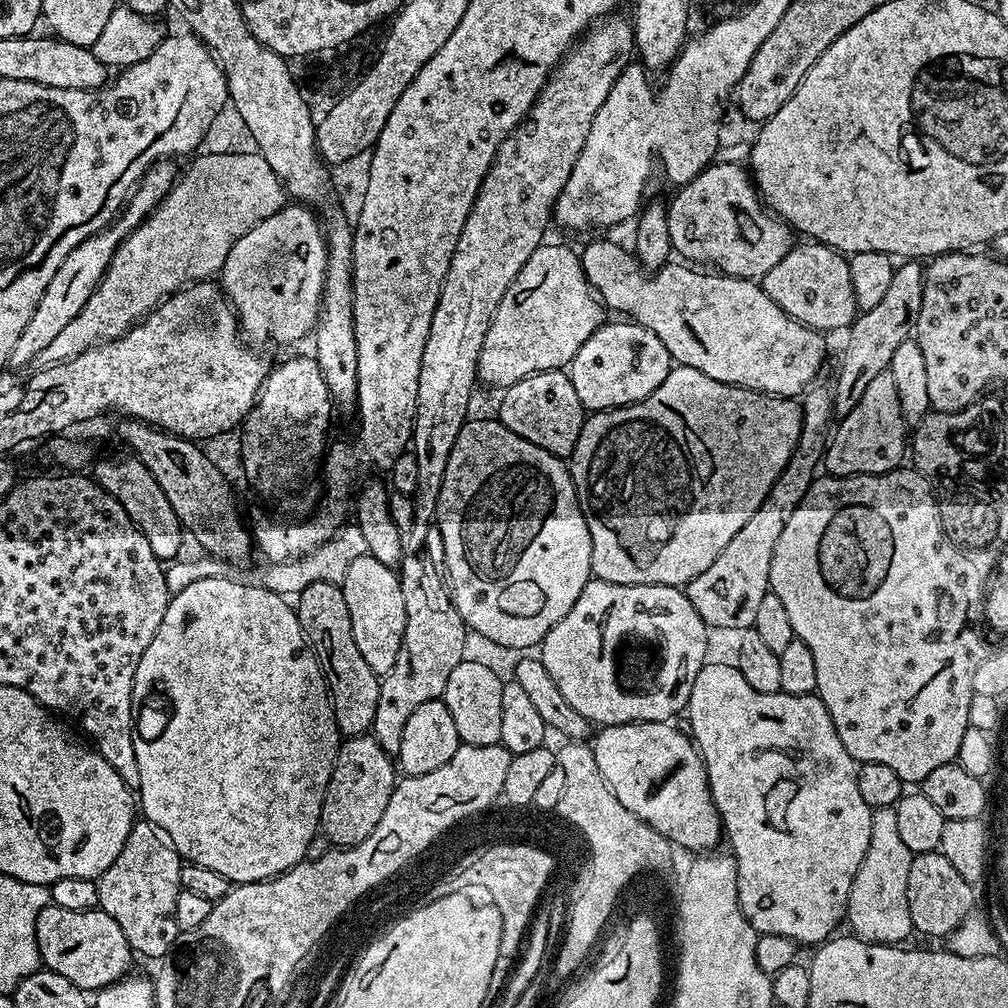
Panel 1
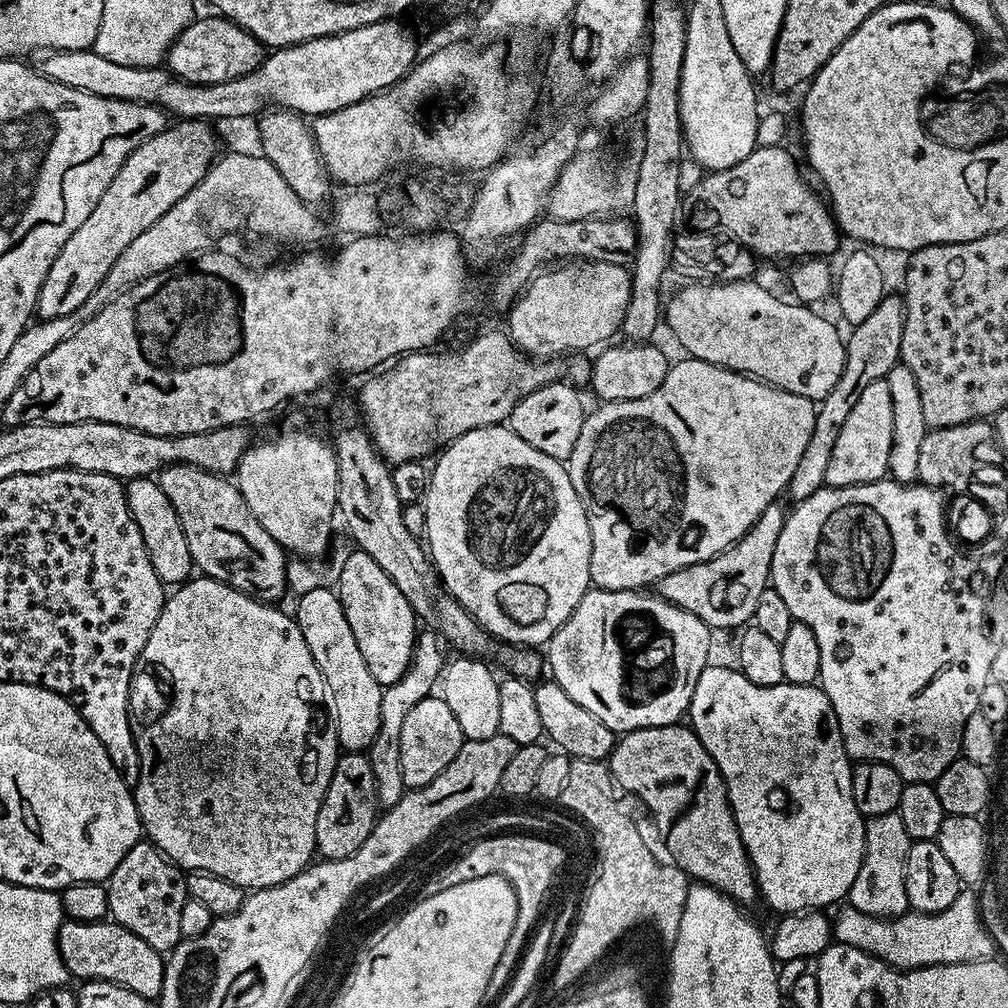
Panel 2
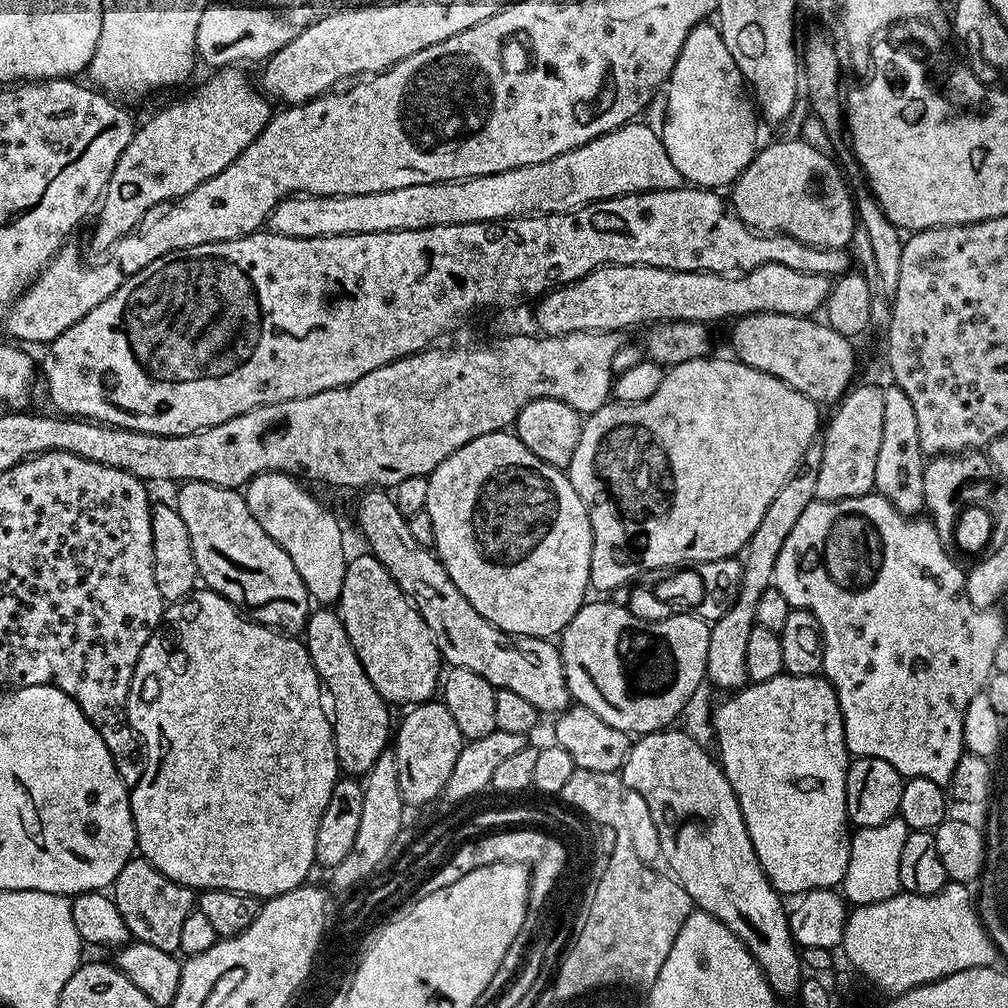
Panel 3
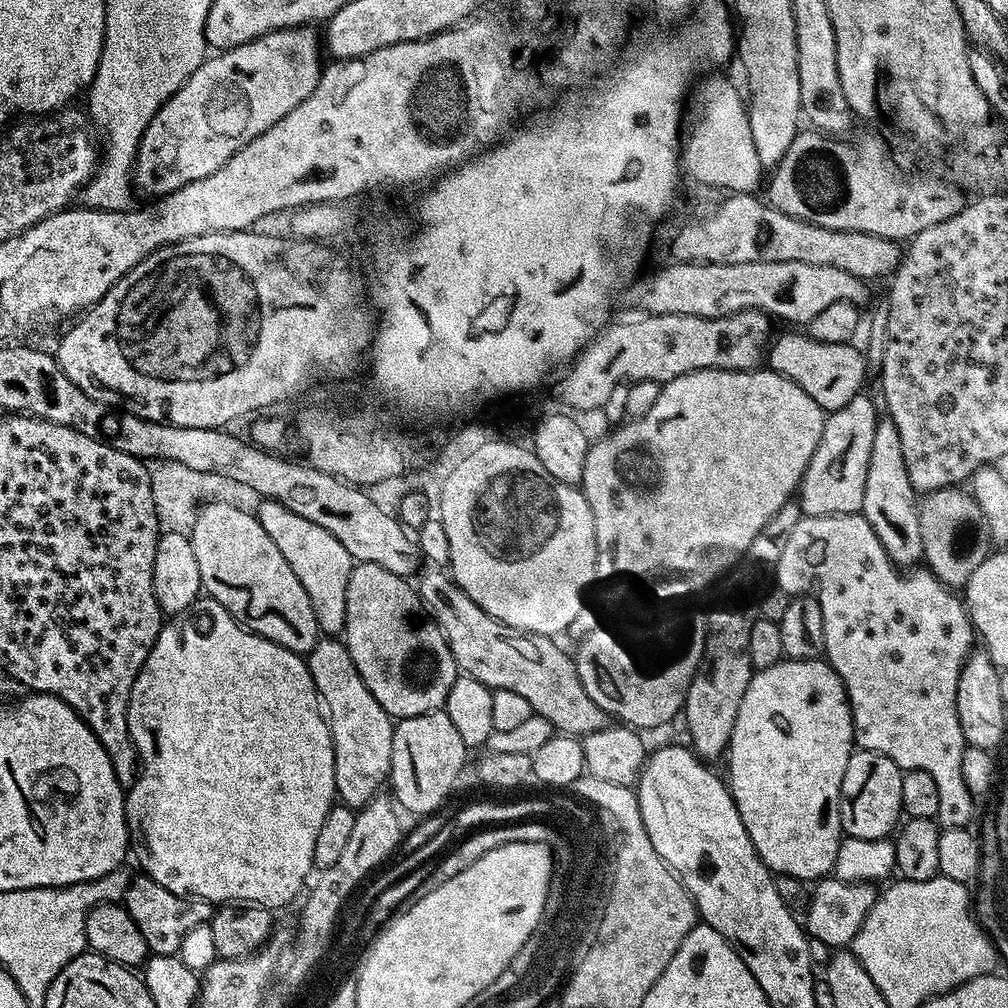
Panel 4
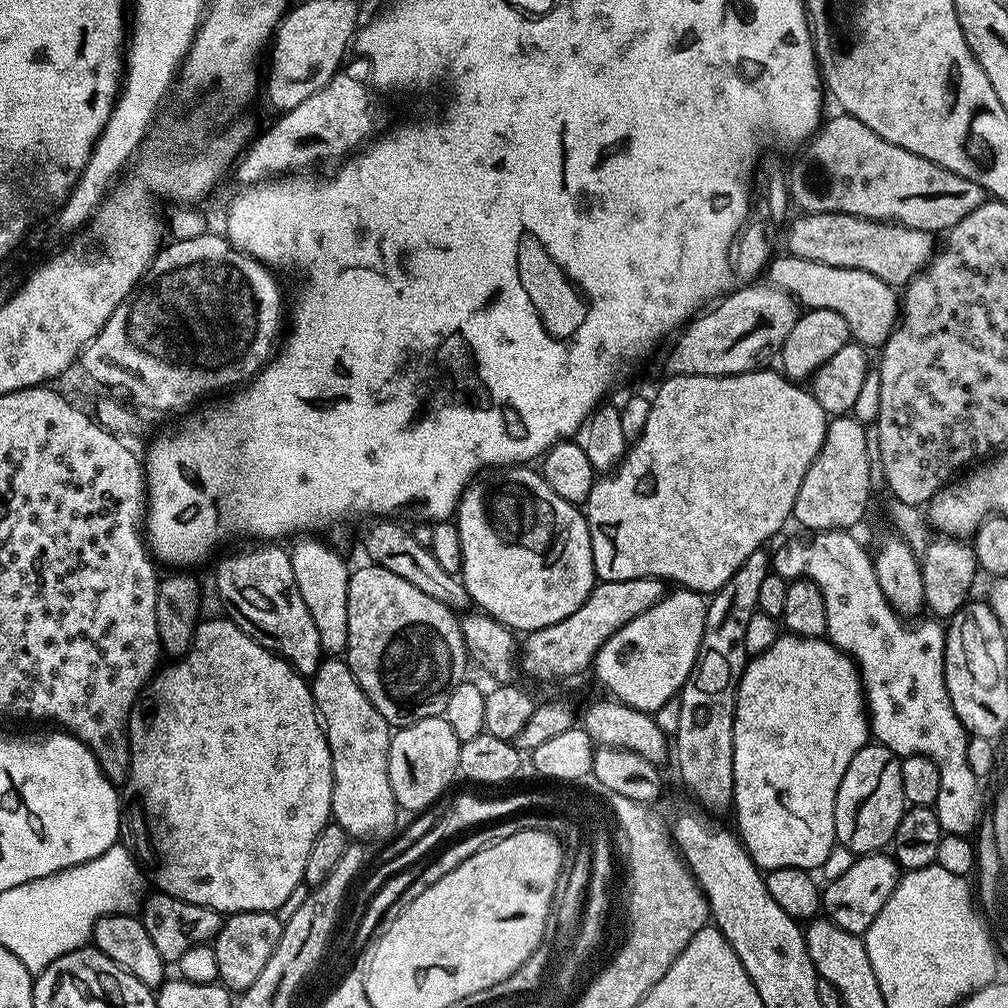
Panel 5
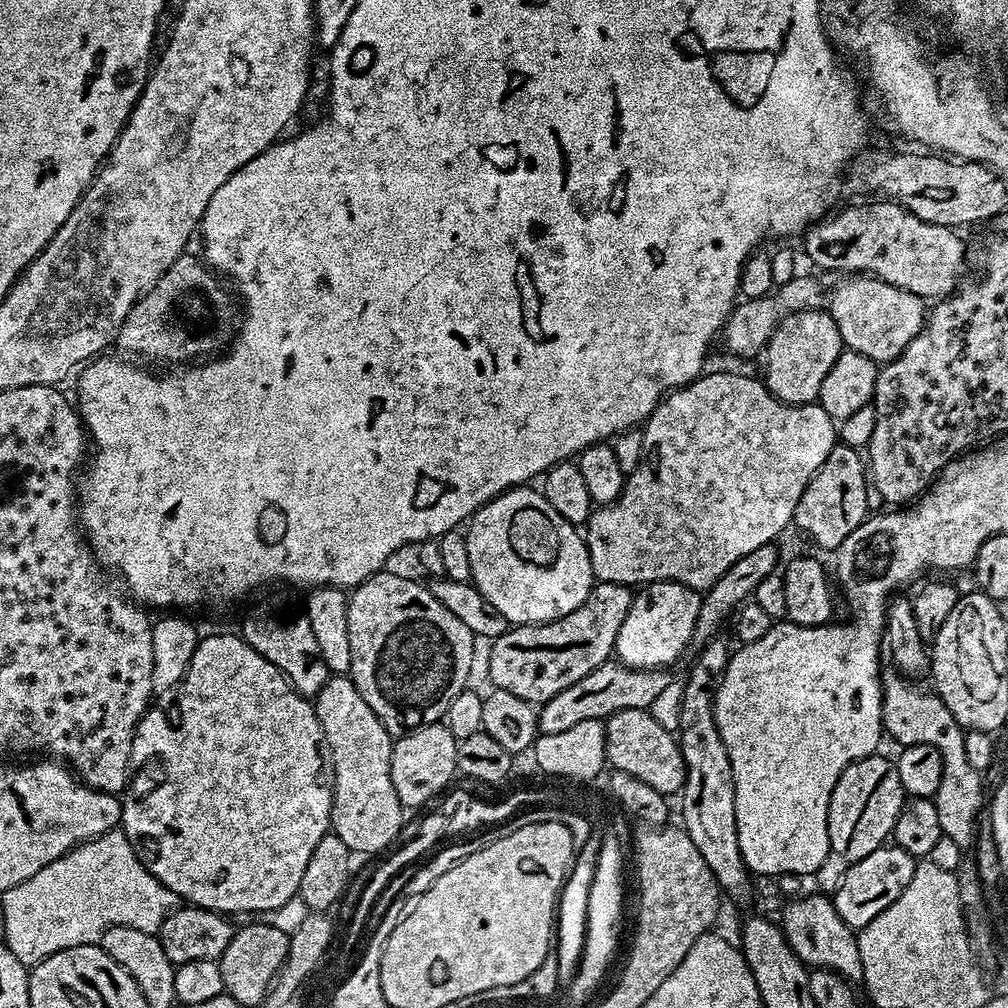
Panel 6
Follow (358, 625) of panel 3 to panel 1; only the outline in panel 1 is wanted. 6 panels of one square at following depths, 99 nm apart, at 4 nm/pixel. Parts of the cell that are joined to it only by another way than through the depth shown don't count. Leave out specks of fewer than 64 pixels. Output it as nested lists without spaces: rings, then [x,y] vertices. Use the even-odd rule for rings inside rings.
[[[365,555],[350,563],[342,587],[358,651],[366,666],[383,678],[394,666],[394,658],[398,658],[398,646],[402,646],[402,634],[406,630],[406,602],[402,598],[397,569],[388,568],[378,562],[378,558]]]

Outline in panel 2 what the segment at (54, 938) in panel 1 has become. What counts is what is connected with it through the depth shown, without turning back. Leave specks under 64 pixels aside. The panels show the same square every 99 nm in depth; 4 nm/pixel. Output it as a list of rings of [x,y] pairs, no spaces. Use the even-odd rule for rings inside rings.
[[[65,919],[58,930],[60,957],[69,977],[77,981],[105,980],[122,986],[134,994],[153,1002],[162,994],[165,957],[154,946],[146,946],[138,934],[130,934],[121,924],[95,920],[86,924]]]

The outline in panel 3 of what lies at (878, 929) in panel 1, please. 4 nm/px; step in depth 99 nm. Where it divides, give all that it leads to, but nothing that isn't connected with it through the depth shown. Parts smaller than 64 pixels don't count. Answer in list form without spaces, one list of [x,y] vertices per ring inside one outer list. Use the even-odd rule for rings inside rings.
[[[898,814],[887,820],[882,826],[862,828],[853,831],[850,836],[850,862],[842,885],[842,895],[849,905],[859,906],[886,902],[900,891],[900,867],[902,866],[902,846],[910,829]]]

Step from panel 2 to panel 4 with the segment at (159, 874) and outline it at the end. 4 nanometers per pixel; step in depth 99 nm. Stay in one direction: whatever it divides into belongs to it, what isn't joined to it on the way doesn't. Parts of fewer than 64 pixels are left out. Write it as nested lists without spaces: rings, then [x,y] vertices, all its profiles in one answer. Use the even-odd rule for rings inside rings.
[[[147,874],[133,875],[128,882],[122,901],[124,909],[134,918],[134,926],[142,930],[142,938],[146,938],[149,953],[154,956],[177,955],[182,946],[182,938],[194,930],[194,926],[209,923],[214,911],[213,905],[207,900],[197,900],[187,896],[179,896],[154,882]]]

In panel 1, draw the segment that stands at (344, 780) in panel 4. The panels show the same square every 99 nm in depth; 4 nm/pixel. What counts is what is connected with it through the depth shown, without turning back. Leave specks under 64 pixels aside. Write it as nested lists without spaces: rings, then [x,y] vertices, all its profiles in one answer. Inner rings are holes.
[[[314,582],[313,585],[299,589],[297,600],[294,600],[296,617],[304,631],[304,639],[308,647],[316,654],[316,660],[324,672],[324,682],[328,686],[328,695],[332,701],[332,713],[336,719],[341,737],[363,736],[371,729],[374,722],[374,710],[378,707],[378,690],[381,677],[366,666],[358,646],[354,642],[354,630],[350,626],[350,610],[346,610],[346,598],[341,585],[331,585],[330,582]]]

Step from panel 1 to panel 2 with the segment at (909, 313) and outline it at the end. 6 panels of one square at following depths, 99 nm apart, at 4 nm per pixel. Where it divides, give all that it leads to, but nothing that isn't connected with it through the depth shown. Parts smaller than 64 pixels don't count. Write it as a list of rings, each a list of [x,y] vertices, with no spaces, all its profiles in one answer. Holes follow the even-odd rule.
[[[886,294],[882,302],[866,318],[866,322],[855,325],[852,333],[847,333],[844,345],[844,365],[842,366],[842,378],[826,394],[826,398],[819,401],[814,418],[814,434],[810,434],[810,442],[806,442],[806,450],[802,450],[802,458],[798,458],[798,466],[794,466],[794,474],[790,474],[790,482],[786,489],[786,496],[792,502],[799,502],[810,498],[820,488],[826,485],[826,466],[830,463],[830,453],[834,450],[834,441],[846,417],[862,395],[862,390],[870,386],[870,382],[878,382],[885,379],[890,370],[901,363],[900,347],[902,346],[902,326],[904,325],[904,297],[903,295]]]

